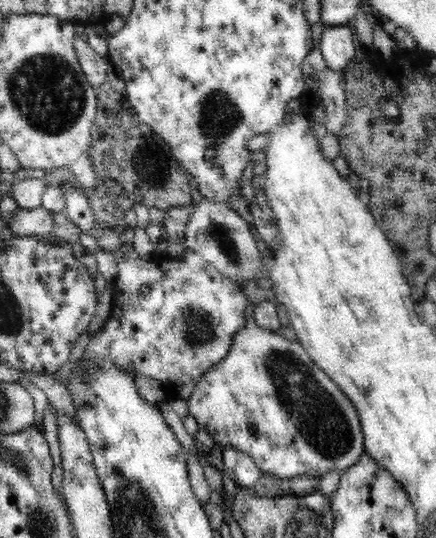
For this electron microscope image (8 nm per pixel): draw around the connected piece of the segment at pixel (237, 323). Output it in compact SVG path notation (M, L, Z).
M70 181L60 186L65 196L66 208L62 211L81 230L96 239L102 250L111 252L116 259L118 272L113 280L114 308L111 308L108 322L102 332L96 332L96 336L90 340L81 362L82 373L90 376L92 370L101 374L112 369L121 370L124 374L136 376L144 374L148 378L160 380L166 394L165 400L171 401L190 398L196 384L204 377L204 373L210 371L218 362L224 361L231 350L236 332L244 326L244 309L249 302L242 289L216 270L200 254L188 249L179 258L165 257L160 263L146 260L136 252L134 247L124 254L120 251L120 233L112 227L100 227L92 214L92 207L88 197L82 193L80 187L74 187Z

